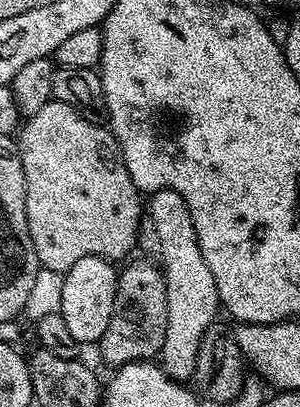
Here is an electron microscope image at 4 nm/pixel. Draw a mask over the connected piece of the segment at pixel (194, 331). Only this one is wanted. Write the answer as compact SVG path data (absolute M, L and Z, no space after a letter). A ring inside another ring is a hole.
M173 189L150 192L145 211L157 229L158 262L167 284L165 297L169 301L169 317L165 325L165 345L161 345L157 359L163 372L172 379L187 381L197 369L197 357L205 333L221 315L221 304L213 273L205 265L201 245L197 241L197 229L193 229L193 217L189 217L189 205ZM163 262L163 263L162 263Z

